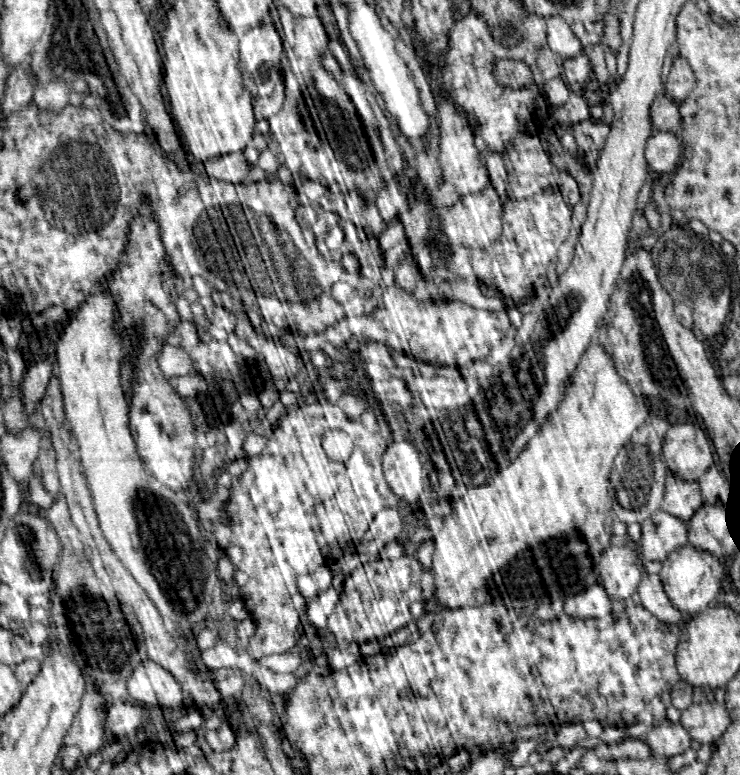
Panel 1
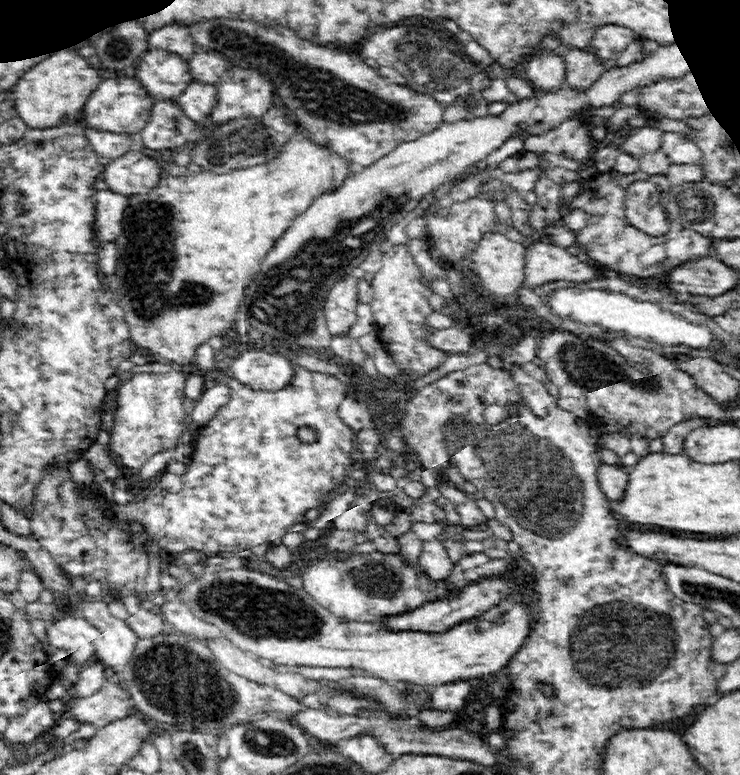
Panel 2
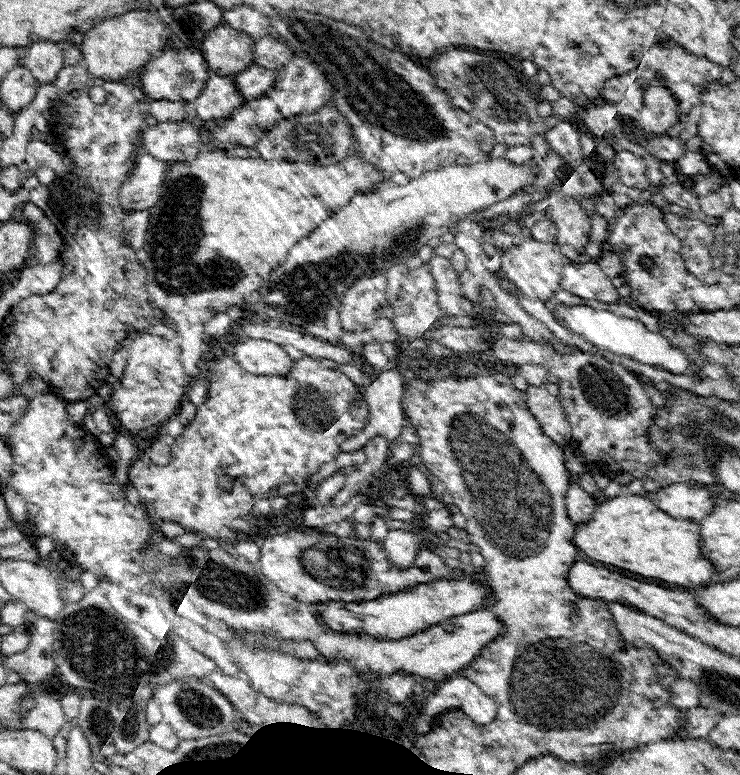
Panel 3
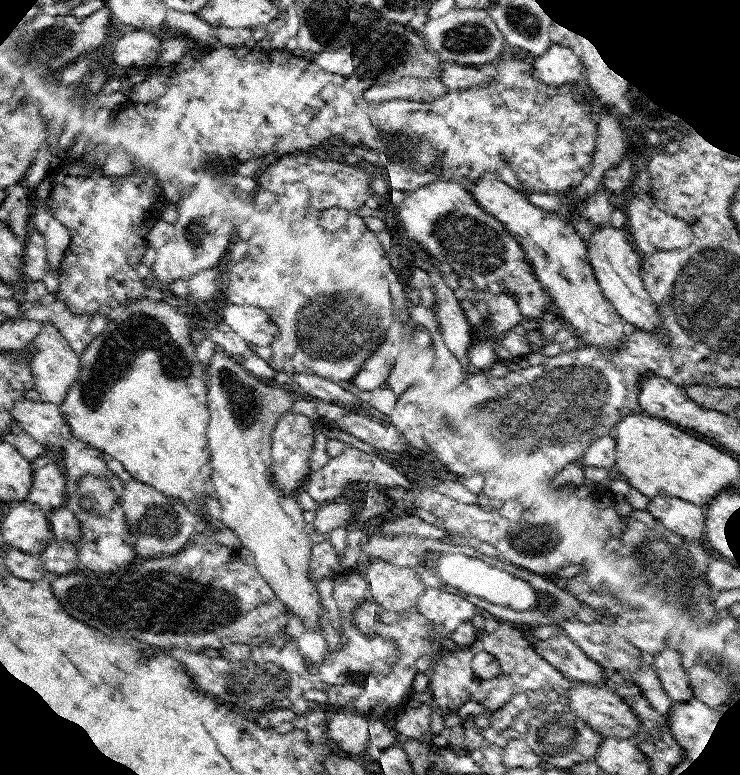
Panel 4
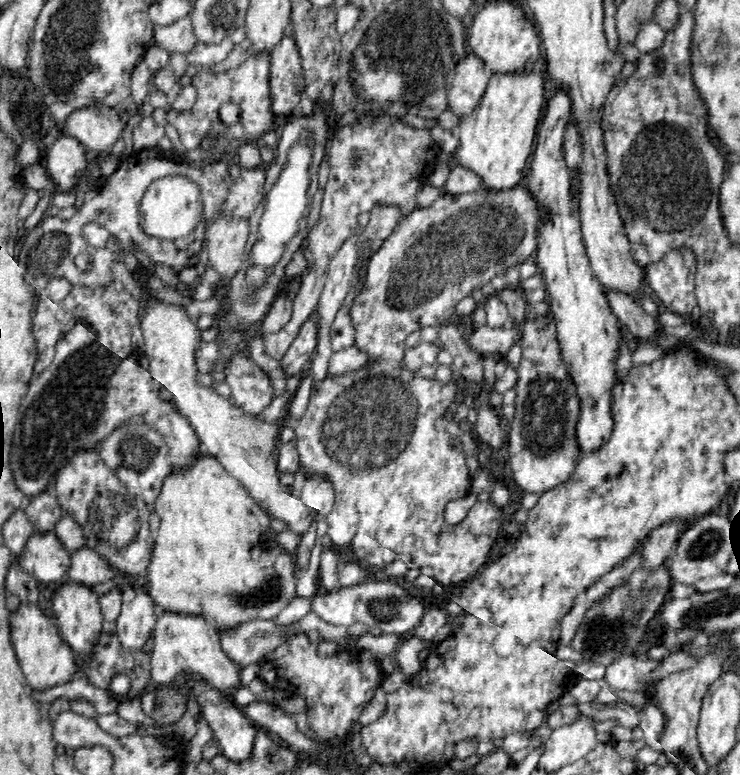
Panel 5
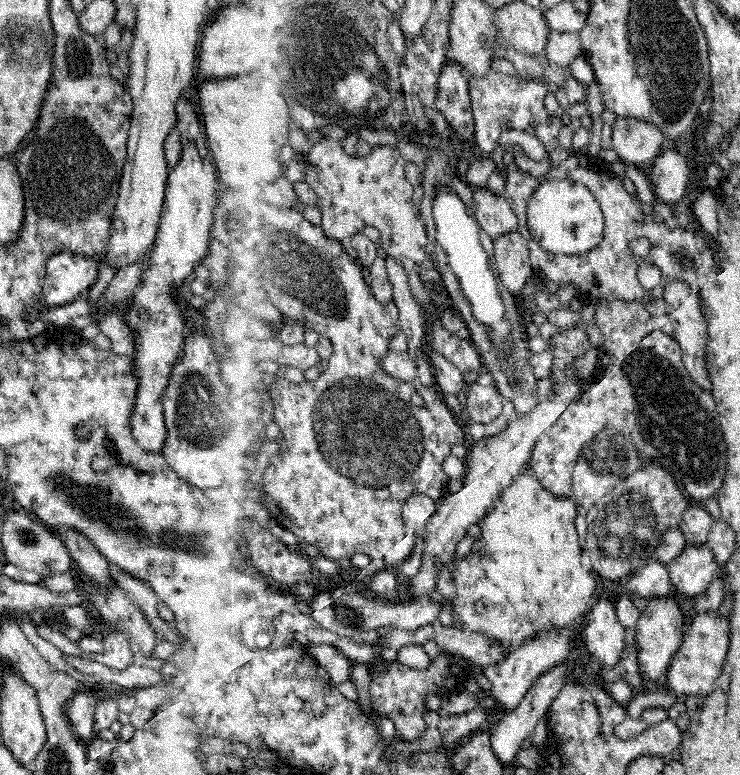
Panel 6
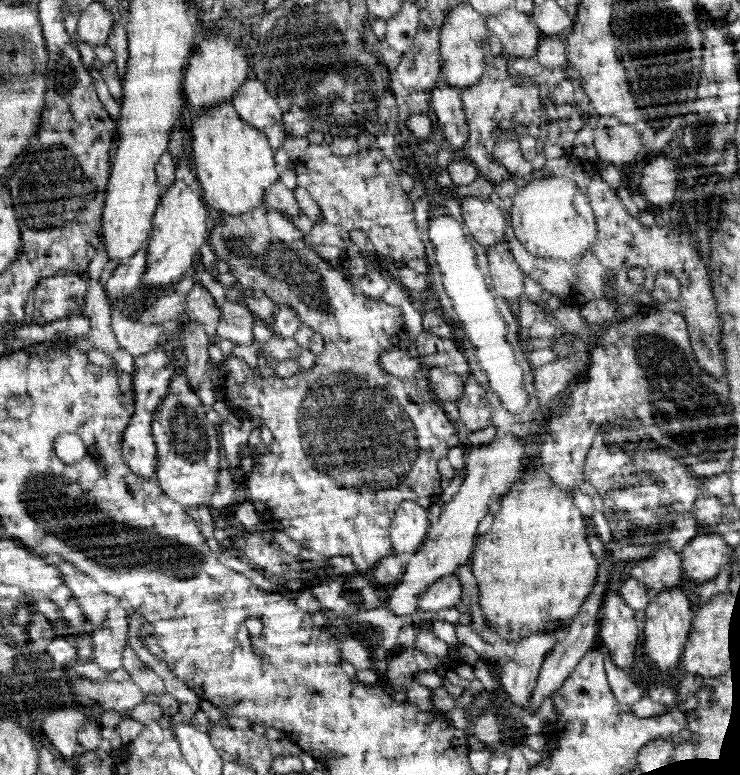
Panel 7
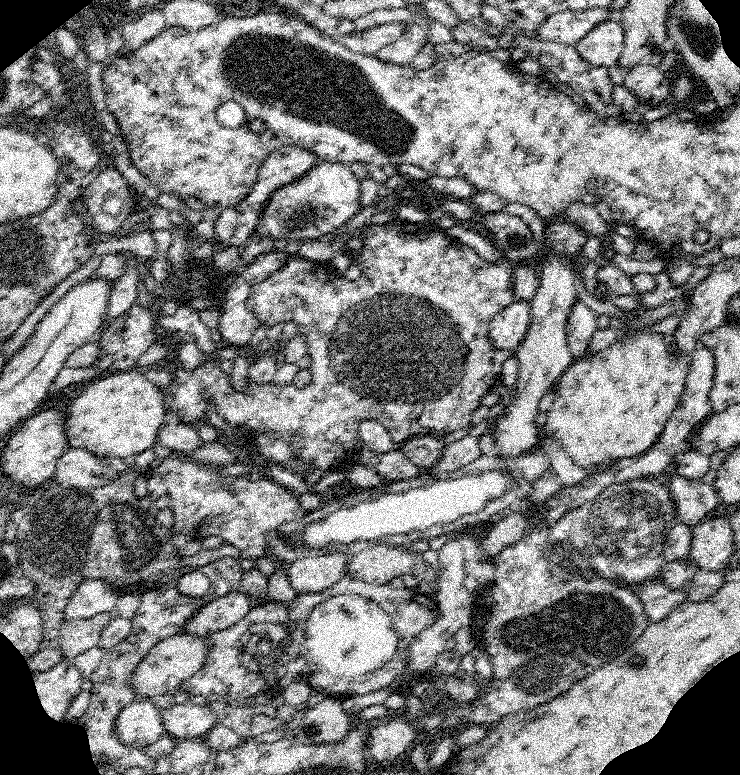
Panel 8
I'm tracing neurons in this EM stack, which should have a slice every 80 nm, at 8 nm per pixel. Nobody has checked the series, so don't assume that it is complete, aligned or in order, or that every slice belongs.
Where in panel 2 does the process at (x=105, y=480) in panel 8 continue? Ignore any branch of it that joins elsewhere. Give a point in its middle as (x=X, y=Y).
(x=723, y=442)

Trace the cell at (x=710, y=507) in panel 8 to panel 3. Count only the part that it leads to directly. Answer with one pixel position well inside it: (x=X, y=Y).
(x=220, y=98)

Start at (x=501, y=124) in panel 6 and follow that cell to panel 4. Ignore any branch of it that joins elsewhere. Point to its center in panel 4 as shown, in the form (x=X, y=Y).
(x=453, y=683)

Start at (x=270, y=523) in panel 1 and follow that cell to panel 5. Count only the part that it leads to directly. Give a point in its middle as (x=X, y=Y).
(x=381, y=437)

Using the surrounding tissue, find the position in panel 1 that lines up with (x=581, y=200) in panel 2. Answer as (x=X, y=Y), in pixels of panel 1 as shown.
(x=527, y=139)

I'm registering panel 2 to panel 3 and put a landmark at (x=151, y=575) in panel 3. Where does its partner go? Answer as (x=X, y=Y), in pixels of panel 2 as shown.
(x=211, y=595)

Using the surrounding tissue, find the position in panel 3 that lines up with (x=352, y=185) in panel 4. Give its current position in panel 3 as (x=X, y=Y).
(x=216, y=525)

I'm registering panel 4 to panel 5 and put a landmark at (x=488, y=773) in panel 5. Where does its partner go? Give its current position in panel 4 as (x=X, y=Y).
(x=151, y=54)

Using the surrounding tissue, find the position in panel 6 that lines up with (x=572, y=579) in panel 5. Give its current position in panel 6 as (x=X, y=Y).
(x=167, y=572)

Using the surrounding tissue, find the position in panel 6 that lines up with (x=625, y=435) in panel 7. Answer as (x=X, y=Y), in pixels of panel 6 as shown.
(x=613, y=452)

